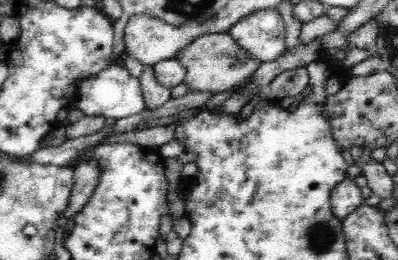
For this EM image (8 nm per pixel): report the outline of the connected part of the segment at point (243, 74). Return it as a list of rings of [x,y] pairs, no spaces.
[[[203,33],[196,36],[187,46],[177,51],[174,56],[185,68],[186,75],[183,82],[191,92],[211,92],[217,94],[218,91],[229,90],[248,79],[261,62],[251,54],[247,54],[234,38],[227,33]]]

